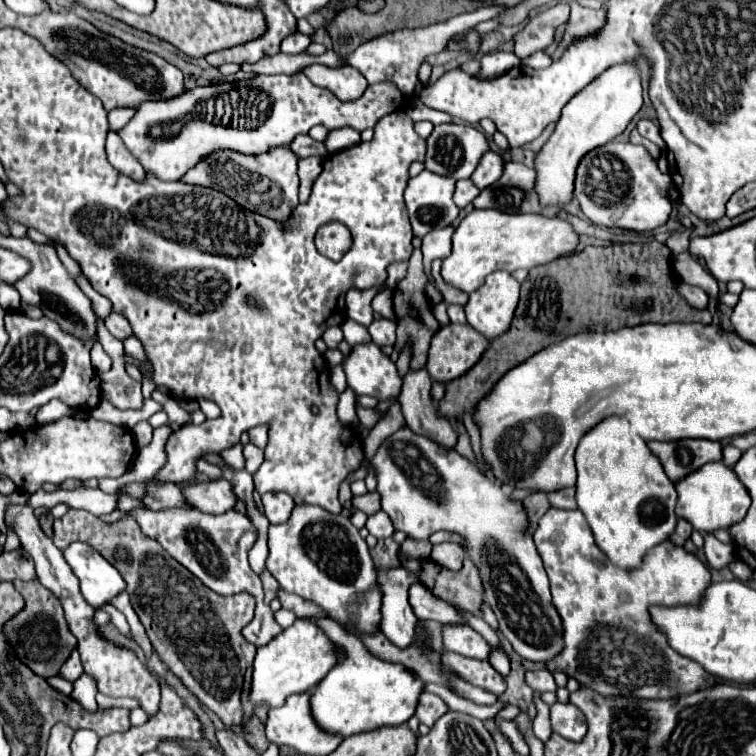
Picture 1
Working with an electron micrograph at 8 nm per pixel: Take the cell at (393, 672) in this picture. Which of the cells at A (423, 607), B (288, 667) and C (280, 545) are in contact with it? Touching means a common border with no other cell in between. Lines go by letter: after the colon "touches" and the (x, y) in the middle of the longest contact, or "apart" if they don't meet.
A: apart
B: touches (323, 630)
C: touches (342, 626)

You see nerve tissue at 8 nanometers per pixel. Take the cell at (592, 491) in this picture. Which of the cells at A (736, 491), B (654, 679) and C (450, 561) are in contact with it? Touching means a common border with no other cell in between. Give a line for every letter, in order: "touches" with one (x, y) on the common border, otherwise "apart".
A: touches (676, 501)
B: touches (606, 554)
C: apart

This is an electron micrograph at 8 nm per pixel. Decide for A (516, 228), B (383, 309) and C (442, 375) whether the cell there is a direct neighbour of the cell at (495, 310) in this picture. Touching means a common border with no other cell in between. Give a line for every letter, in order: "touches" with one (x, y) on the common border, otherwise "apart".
A: touches (488, 275)
B: apart
C: touches (478, 332)

